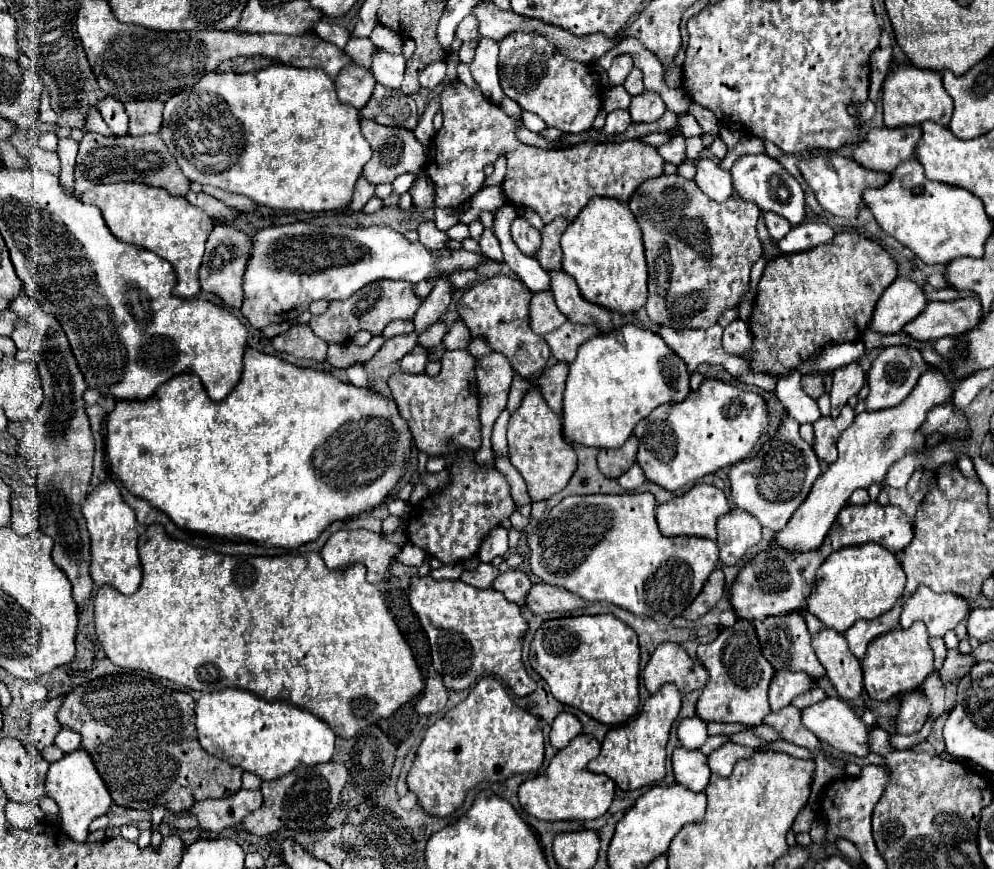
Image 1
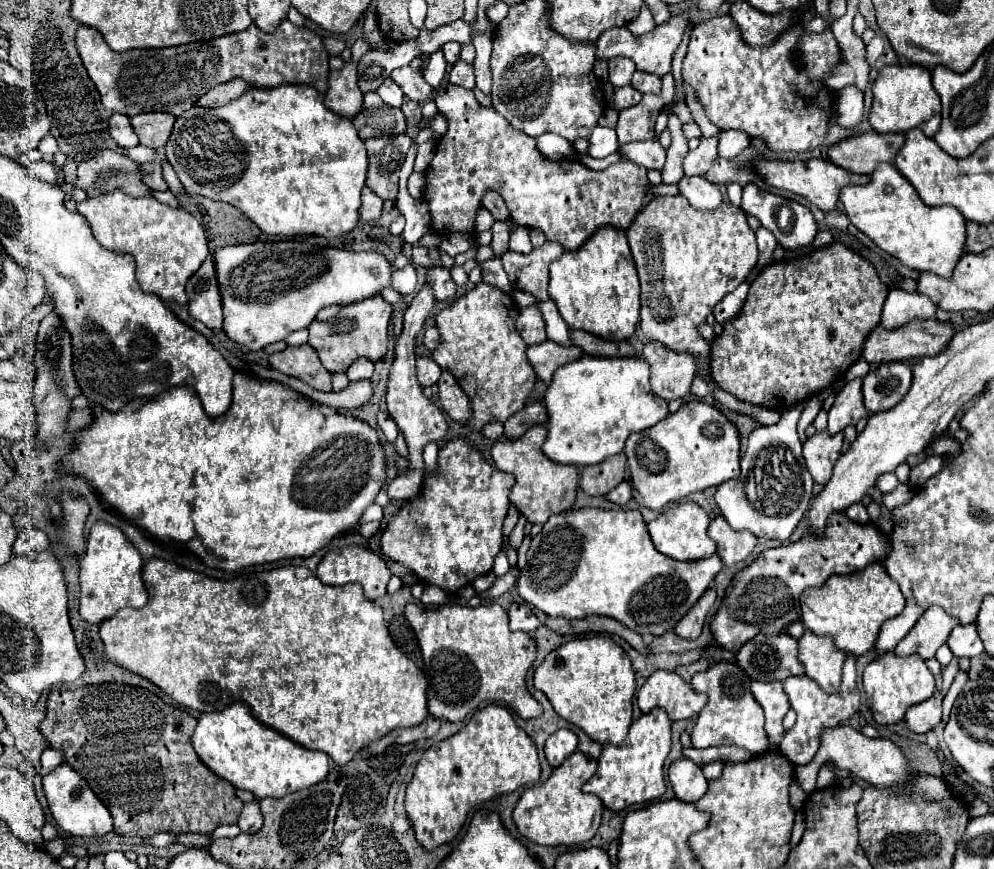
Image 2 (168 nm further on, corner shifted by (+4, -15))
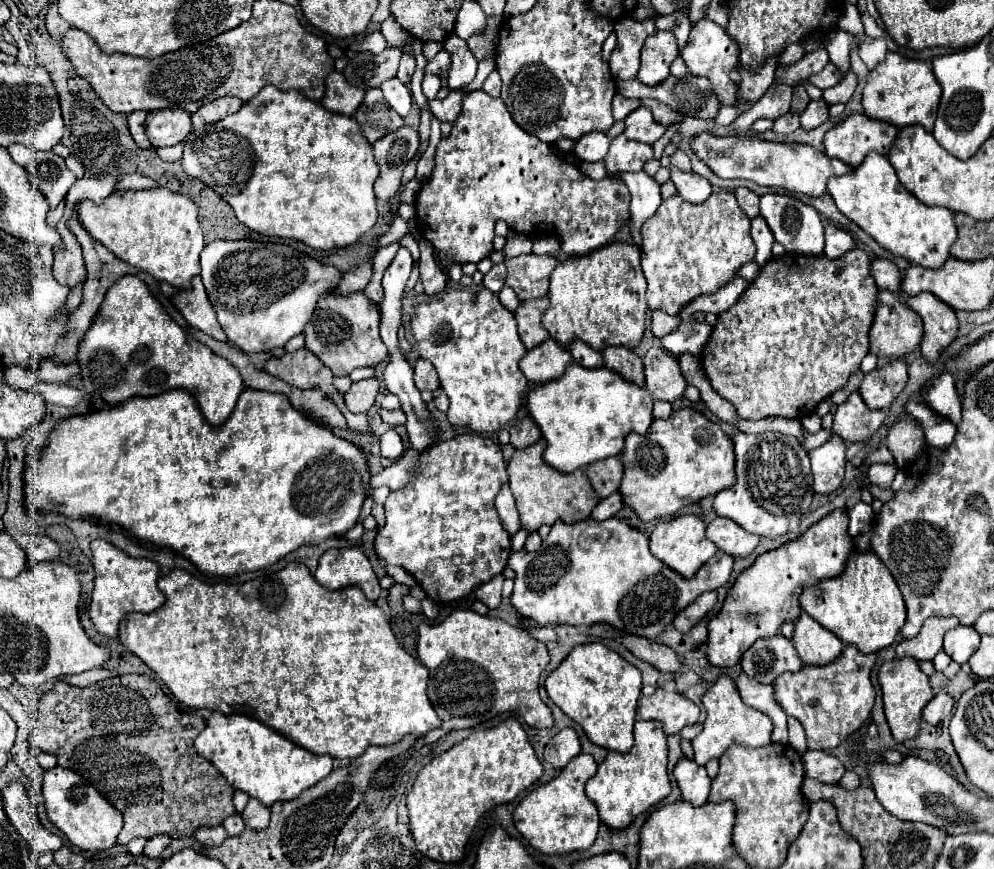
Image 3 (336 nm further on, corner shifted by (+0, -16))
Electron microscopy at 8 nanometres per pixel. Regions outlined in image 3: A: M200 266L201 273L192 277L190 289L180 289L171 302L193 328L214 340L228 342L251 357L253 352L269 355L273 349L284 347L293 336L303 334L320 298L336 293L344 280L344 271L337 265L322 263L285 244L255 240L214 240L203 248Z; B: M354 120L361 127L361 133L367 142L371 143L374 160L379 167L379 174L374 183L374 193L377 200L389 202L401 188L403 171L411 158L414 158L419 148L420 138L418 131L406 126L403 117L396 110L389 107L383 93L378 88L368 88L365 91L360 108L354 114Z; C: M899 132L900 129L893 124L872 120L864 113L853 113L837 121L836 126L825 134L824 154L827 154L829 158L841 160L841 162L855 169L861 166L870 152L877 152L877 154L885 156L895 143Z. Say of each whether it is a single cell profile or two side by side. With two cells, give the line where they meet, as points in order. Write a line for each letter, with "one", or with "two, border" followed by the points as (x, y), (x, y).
A: two, border (200, 275), (204, 289), (216, 314), (216, 320), (228, 341)
B: two, border (405, 126), (403, 125), (396, 130), (390, 131), (371, 144)
C: one

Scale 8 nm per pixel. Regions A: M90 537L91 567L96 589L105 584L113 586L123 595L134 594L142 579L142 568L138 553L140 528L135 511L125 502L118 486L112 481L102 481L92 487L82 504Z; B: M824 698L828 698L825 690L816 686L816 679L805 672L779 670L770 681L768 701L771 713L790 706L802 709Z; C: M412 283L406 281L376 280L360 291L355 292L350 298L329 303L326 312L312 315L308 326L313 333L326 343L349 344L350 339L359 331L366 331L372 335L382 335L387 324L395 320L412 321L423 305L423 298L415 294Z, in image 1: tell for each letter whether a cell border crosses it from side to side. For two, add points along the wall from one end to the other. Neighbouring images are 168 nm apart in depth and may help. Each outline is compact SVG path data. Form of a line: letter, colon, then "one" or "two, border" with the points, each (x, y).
A: one
B: two, border (816, 686), (798, 695), (791, 702), (791, 705)
C: one

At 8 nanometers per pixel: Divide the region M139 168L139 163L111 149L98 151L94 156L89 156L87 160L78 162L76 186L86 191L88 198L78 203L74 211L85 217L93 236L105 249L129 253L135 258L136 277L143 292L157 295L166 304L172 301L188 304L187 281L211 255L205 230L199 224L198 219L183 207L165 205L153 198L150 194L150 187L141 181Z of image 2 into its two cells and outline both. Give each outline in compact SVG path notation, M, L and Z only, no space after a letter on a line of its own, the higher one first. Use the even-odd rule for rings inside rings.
M115 150L98 151L78 162L76 186L86 191L88 198L100 193L123 190L132 197L150 196L150 187L141 181L140 164Z
M123 190L100 193L96 197L87 198L86 201L78 203L74 211L85 217L93 236L105 249L129 253L135 258L136 277L143 288L143 292L157 295L166 304L172 301L188 304L187 281L197 272L205 259L211 255L205 230L194 215L188 213L181 206L165 205L153 198L152 195L132 197Z

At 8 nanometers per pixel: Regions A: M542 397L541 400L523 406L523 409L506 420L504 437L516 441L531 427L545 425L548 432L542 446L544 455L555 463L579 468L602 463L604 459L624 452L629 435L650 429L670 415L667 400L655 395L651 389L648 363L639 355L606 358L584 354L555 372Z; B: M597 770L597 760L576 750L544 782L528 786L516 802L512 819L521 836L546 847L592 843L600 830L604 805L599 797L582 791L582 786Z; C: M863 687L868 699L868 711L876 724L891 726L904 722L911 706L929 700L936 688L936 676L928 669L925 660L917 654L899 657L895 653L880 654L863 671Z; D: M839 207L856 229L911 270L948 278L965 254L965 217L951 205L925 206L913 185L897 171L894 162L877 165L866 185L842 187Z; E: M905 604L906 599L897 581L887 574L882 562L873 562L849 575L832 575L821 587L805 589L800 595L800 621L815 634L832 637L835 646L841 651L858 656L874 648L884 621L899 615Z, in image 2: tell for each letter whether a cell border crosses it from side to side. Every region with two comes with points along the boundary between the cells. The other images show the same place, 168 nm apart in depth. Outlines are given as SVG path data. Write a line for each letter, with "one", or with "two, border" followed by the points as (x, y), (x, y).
A: two, border (541, 399), (547, 417), (545, 424)
B: one
C: one
D: one
E: one

